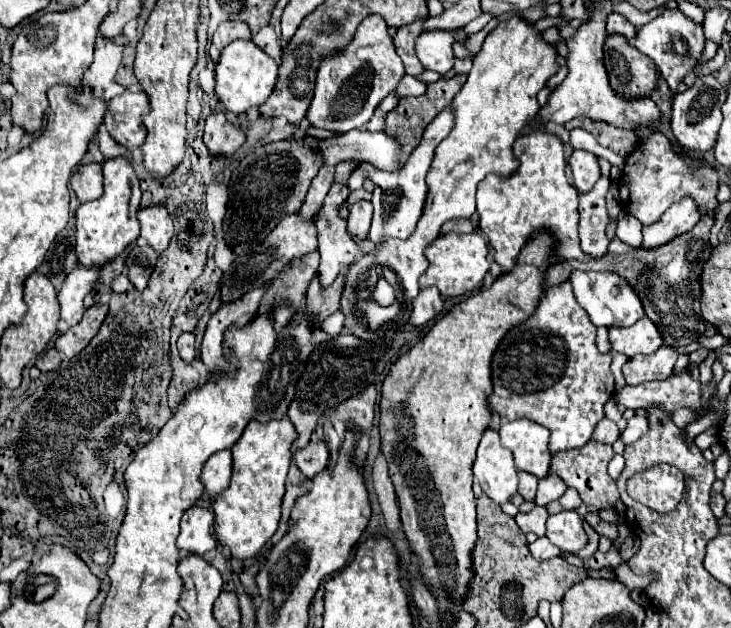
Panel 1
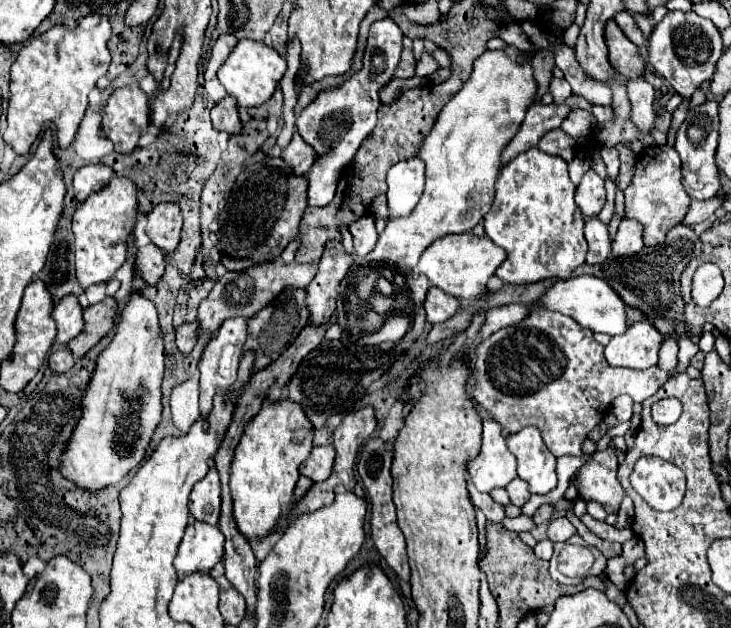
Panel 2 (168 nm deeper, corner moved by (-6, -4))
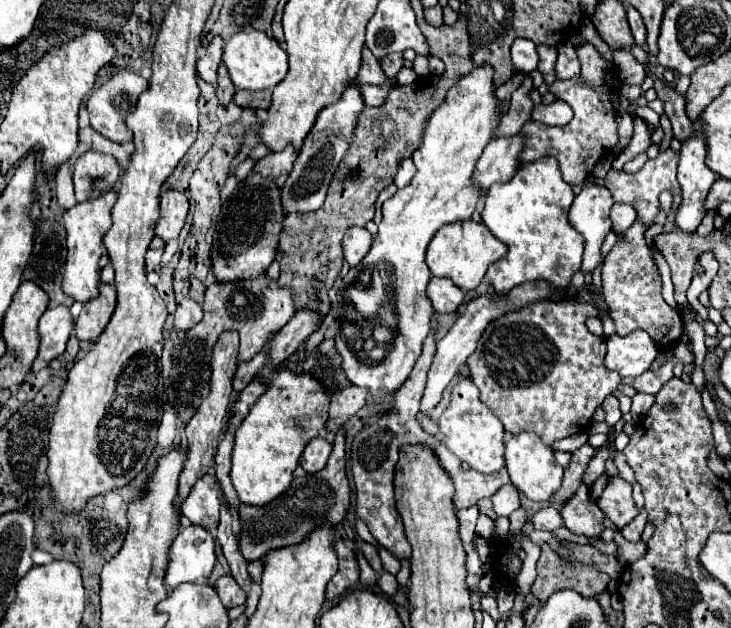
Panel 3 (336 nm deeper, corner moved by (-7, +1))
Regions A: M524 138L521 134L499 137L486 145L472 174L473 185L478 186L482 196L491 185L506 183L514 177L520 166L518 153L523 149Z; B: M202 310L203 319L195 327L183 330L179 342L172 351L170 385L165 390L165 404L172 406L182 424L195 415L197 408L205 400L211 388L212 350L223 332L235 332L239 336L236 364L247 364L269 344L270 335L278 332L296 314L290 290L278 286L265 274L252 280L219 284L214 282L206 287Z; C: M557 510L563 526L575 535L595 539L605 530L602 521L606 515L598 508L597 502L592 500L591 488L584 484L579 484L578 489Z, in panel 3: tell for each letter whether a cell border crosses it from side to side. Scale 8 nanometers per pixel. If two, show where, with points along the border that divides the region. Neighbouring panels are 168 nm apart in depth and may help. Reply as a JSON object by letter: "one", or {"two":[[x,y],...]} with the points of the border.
{"A":"one","B":"one","C":"one"}

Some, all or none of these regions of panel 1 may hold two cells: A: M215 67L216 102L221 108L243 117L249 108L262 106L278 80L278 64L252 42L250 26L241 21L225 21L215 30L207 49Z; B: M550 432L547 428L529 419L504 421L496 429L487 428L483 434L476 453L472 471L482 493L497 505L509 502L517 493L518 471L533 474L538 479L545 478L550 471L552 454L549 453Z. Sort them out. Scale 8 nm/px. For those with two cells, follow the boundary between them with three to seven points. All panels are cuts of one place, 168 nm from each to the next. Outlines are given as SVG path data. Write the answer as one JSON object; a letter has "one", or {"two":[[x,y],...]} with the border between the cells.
{"A":{"two":[[251,40],[237,38],[231,41],[221,51],[214,64]]},"B":{"two":[[497,428],[499,440],[511,452],[514,466],[518,470]]}}

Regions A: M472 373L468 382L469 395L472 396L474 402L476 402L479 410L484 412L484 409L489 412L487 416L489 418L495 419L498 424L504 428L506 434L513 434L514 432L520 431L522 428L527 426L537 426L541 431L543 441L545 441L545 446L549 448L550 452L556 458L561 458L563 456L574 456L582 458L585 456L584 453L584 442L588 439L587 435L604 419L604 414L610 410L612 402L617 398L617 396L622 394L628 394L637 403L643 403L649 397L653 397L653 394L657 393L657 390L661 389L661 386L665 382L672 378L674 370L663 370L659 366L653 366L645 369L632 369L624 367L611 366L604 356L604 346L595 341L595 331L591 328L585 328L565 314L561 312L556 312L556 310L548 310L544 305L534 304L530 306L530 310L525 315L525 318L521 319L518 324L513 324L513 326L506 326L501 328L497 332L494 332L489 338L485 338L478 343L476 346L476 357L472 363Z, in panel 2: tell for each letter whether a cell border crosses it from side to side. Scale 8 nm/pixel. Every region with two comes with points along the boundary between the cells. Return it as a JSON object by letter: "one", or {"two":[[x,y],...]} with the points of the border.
{"A":"one"}

